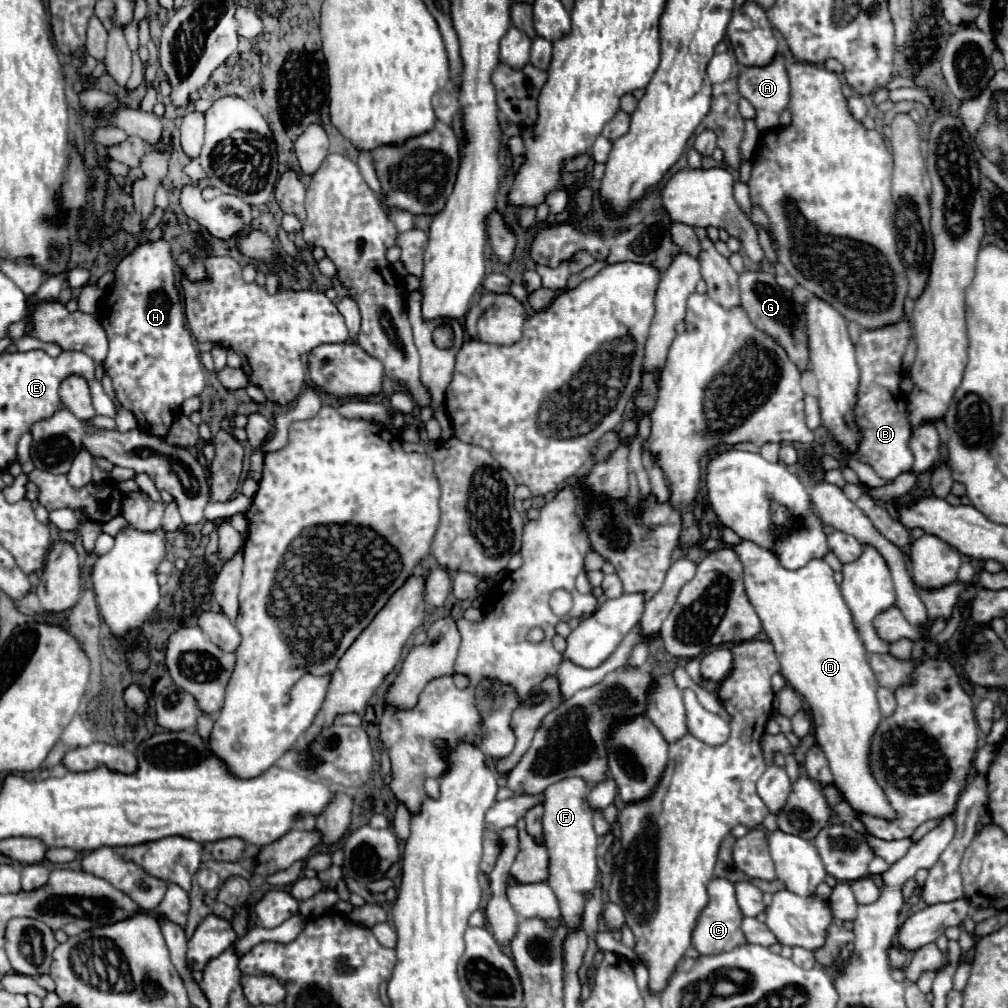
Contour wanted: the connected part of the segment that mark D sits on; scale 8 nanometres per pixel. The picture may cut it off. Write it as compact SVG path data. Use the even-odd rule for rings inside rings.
M742 541L734 547L734 551L740 555L744 563L744 587L748 593L750 603L754 605L758 617L762 619L764 631L776 651L776 657L782 667L782 675L788 681L788 685L798 691L806 703L810 705L812 721L814 721L814 735L816 745L824 751L834 783L848 801L848 805L856 813L874 815L886 821L896 819L896 811L888 803L884 789L876 783L872 769L870 769L870 751L872 751L872 735L876 733L876 727L880 725L882 713L876 699L876 677L868 663L868 653L864 649L862 639L858 637L858 631L852 623L852 615L848 611L848 605L842 599L840 587L834 581L834 571L824 559L812 559L808 565L804 565L798 571L788 571L780 565L778 557L762 547L758 547L752 541Z

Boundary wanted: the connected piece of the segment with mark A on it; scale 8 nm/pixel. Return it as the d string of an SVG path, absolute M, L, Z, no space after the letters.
M778 55L768 67L746 67L738 77L740 95L756 109L756 127L764 133L778 127L780 113L788 105L788 73Z

